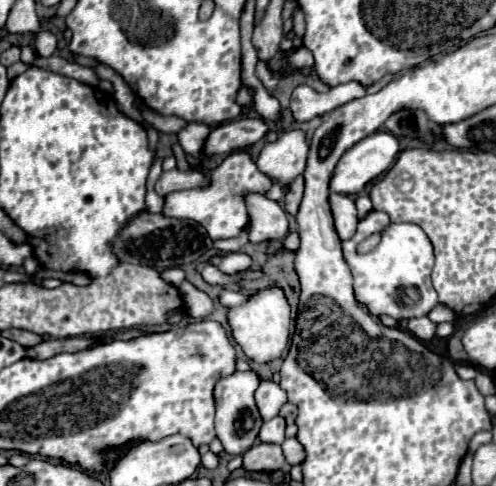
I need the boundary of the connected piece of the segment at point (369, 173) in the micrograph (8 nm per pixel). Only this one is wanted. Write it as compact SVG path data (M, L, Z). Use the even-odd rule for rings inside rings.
M377 131L365 139L361 139L357 145L353 145L337 163L333 179L331 179L331 191L335 193L343 193L343 195L357 195L365 189L365 185L369 181L373 181L375 177L379 177L381 173L385 173L393 161L397 159L399 153L399 141L393 133L387 131Z

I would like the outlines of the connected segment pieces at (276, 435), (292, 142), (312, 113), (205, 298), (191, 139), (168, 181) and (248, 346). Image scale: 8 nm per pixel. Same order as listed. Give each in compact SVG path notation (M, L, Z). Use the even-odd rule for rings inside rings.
M273 417L271 421L263 423L259 439L263 443L277 443L277 445L283 443L283 439L285 439L285 421L283 421L283 417Z
M285 131L275 141L267 143L257 157L261 173L269 175L281 185L289 185L297 175L303 173L309 153L309 143L303 131Z
M355 81L331 87L327 93L317 93L313 87L303 83L293 89L289 109L291 109L297 123L305 123L317 115L331 113L335 107L339 107L347 101L359 99L363 95L365 95L365 87Z
M189 281L181 283L179 291L181 291L183 299L185 299L185 309L187 309L189 317L203 319L203 317L213 313L213 309L215 309L213 307L213 299L207 293L203 293L197 287L193 287Z
M187 123L187 127L183 127L177 133L177 139L181 143L181 147L185 149L185 153L197 157L197 159L205 159L205 155L201 155L201 147L205 143L209 135L209 127L203 123Z
M173 169L173 171L163 171L161 177L157 179L157 193L161 197L165 197L167 193L171 191L179 191L179 189L191 189L191 187L199 187L199 185L205 185L207 179L199 173L199 171L179 171L179 169Z
M267 289L253 295L245 305L229 311L229 323L233 339L241 345L245 355L255 363L269 363L279 359L289 345L291 337L291 307L281 289Z

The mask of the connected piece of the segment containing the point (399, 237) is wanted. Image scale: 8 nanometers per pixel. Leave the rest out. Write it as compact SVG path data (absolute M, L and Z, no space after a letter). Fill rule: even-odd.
M369 211L357 225L351 239L343 241L343 257L353 273L357 301L363 303L373 315L389 315L397 321L423 317L437 305L437 293L431 285L433 247L419 225L391 223L387 213ZM373 233L381 233L381 243L369 253L357 253L357 245Z

